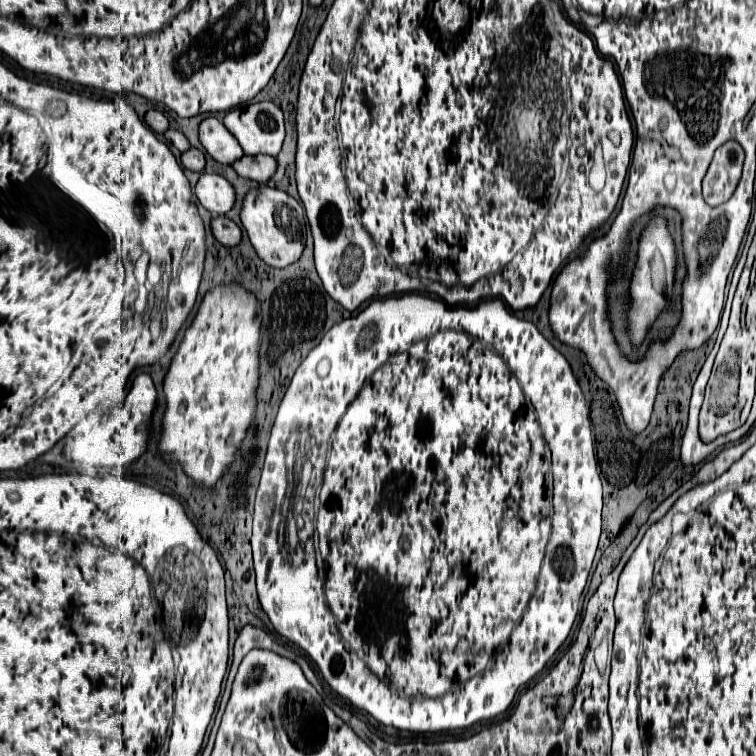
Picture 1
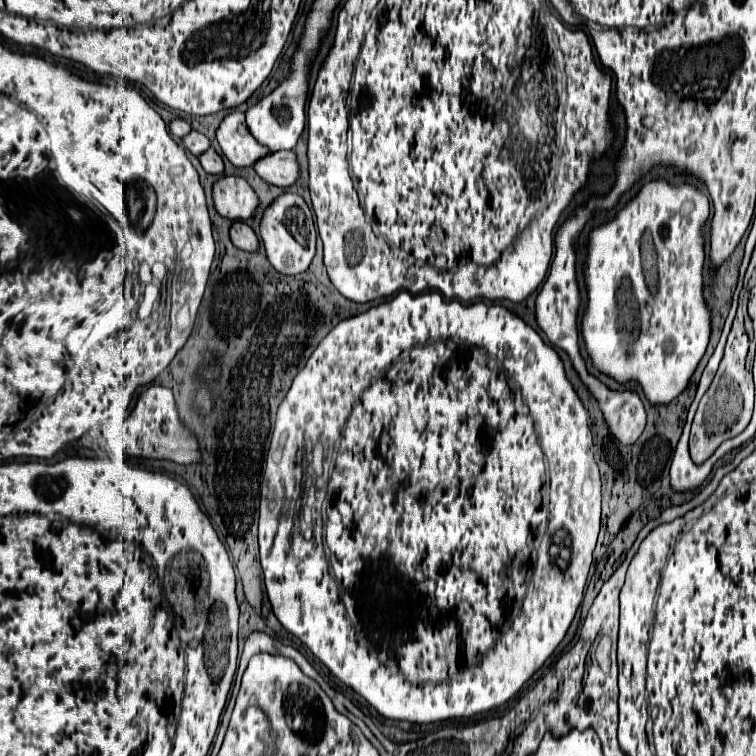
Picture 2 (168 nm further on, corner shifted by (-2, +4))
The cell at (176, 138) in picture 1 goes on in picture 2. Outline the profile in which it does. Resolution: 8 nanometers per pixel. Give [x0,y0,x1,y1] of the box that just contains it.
[182,130,210,156]

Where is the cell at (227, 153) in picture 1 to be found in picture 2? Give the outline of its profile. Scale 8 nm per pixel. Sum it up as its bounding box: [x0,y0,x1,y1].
[216,112,272,168]

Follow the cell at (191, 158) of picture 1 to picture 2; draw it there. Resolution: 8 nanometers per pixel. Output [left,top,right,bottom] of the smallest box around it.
[200,148,224,174]

